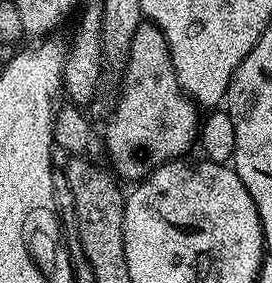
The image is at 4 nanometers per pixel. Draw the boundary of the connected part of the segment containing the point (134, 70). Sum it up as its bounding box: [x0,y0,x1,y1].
[105,23,201,183]

